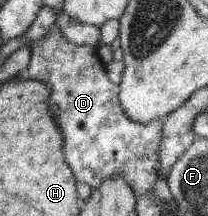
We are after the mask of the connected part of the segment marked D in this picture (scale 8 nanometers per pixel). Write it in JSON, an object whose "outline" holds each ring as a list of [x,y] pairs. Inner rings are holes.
{"outline":[[[62,20],[54,23],[41,40],[26,44],[30,47],[31,57],[24,70],[24,78],[39,80],[51,88],[49,109],[56,124],[60,126],[64,138],[64,156],[77,181],[85,182],[94,190],[104,179],[112,175],[122,175],[133,188],[136,197],[148,194],[159,178],[159,146],[163,120],[151,120],[148,124],[130,120],[119,103],[119,85],[108,78],[107,68],[97,53],[98,47],[68,43],[61,31],[62,24]]]}

